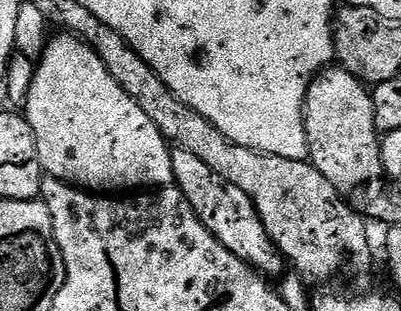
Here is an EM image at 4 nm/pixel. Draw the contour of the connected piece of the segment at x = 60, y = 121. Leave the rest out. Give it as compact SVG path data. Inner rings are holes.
M70 34L55 35L48 39L43 55L34 65L35 77L27 92L25 109L27 121L33 130L40 169L52 180L66 180L95 194L119 194L122 188L147 190L152 186L170 185L172 149L157 126L149 122L145 110L141 110L141 106L137 106L137 102L133 102L133 98L129 98L121 86L117 86L113 74L105 70L105 62L101 62L90 44Z

